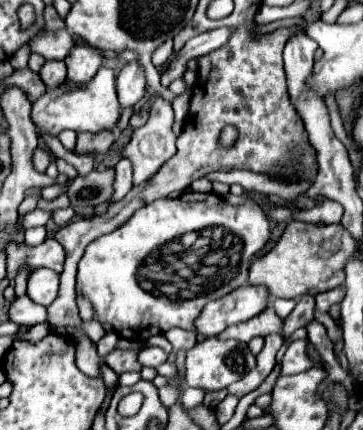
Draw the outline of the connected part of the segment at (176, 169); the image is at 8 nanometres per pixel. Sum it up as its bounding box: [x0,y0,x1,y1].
[47,26,319,378]

